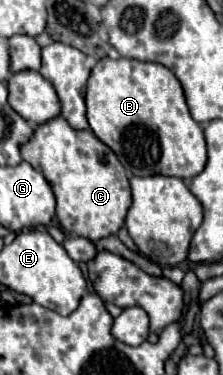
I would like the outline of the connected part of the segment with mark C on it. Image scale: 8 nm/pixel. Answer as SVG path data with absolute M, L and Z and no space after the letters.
M55 116L39 124L33 136L21 144L21 158L49 182L57 198L57 218L65 232L93 242L119 232L131 206L129 178L115 152L91 130L75 130L63 116Z

